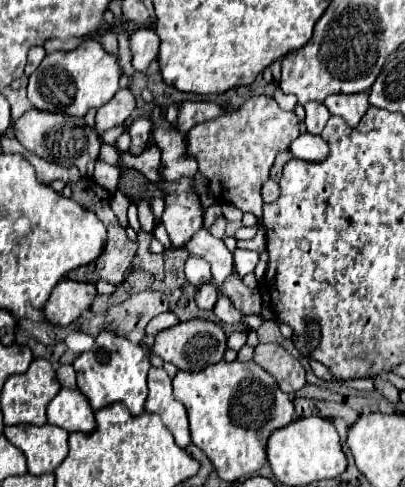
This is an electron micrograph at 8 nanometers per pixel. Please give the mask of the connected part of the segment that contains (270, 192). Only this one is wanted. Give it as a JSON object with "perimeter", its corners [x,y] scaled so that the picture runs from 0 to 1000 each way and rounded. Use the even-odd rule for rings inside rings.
{"perimeter":[[[659,370],[659,374],[649,378],[649,386],[644,386],[644,402],[649,402],[654,415],[684,411],[684,407],[689,407],[689,378],[674,374],[674,370]]]}

